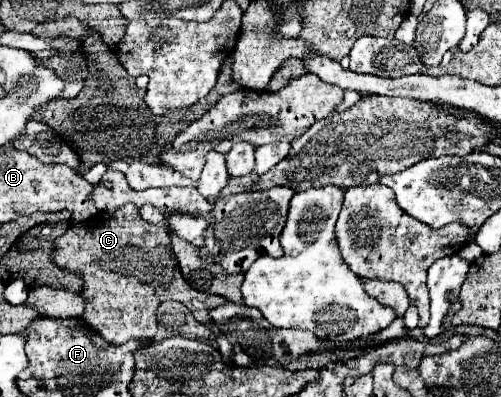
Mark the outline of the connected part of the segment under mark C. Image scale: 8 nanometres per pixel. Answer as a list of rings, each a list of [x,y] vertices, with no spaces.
[[[125,204],[117,212],[97,214],[83,224],[71,226],[57,242],[53,260],[83,278],[87,298],[83,320],[109,344],[125,344],[129,338],[153,338],[155,314],[161,302],[183,302],[201,324],[209,324],[209,312],[227,302],[223,296],[199,292],[183,280],[167,230],[147,224],[135,204]]]

